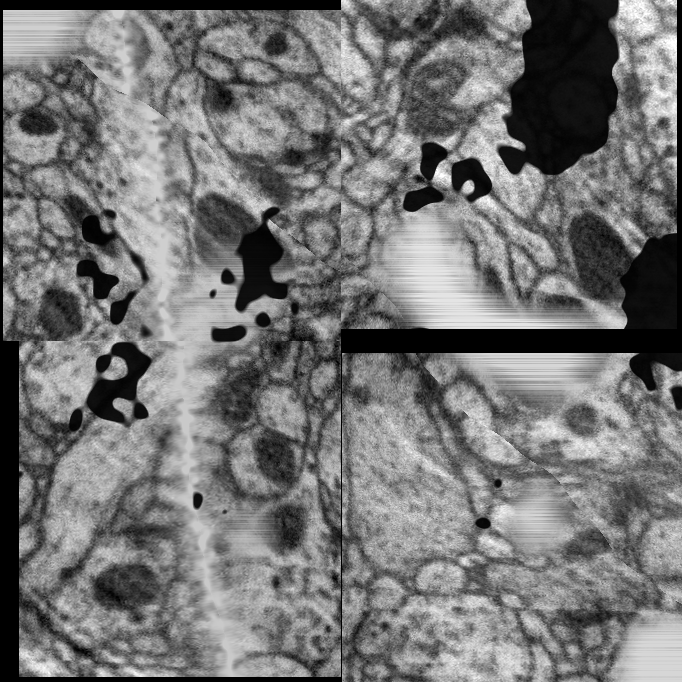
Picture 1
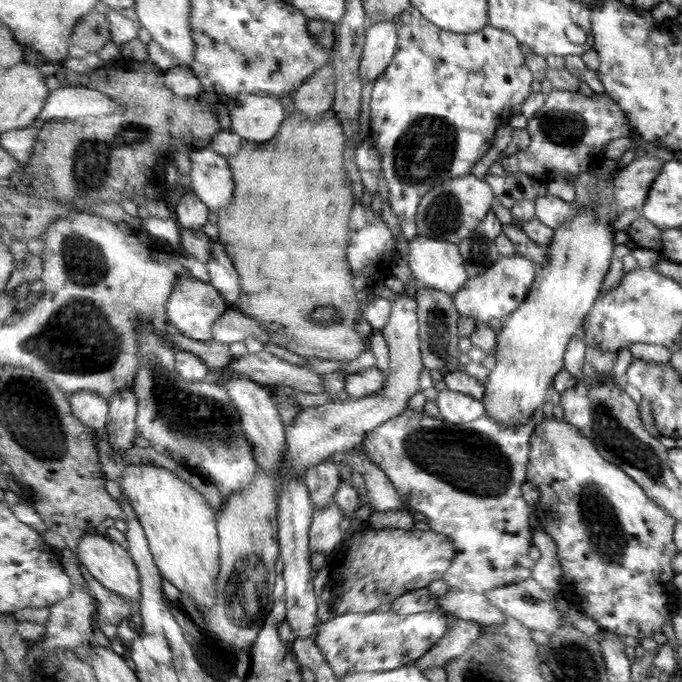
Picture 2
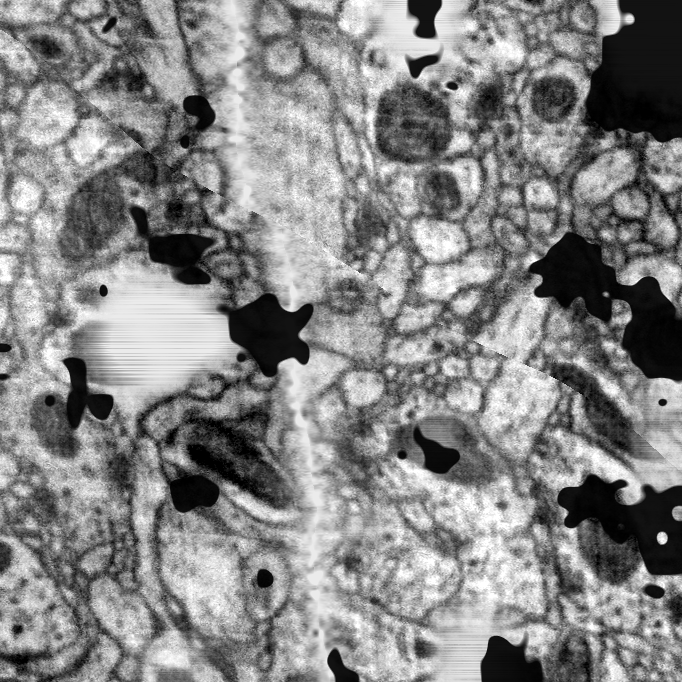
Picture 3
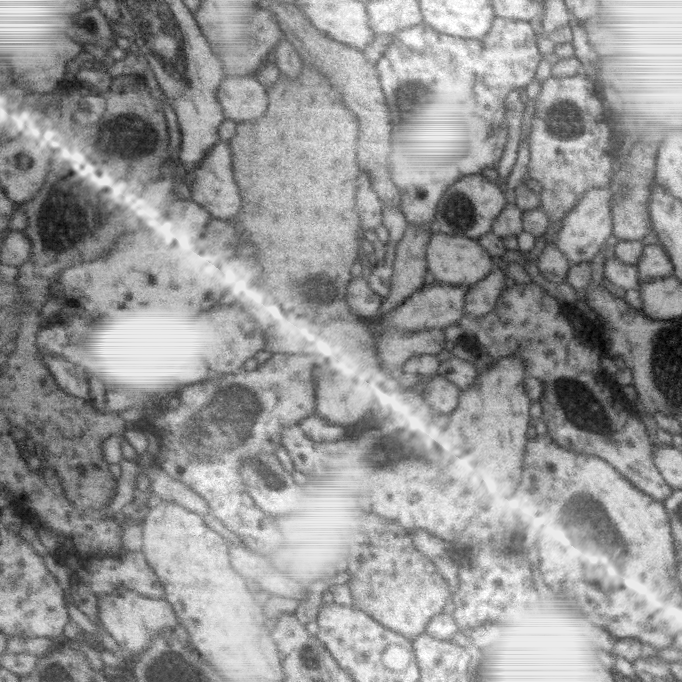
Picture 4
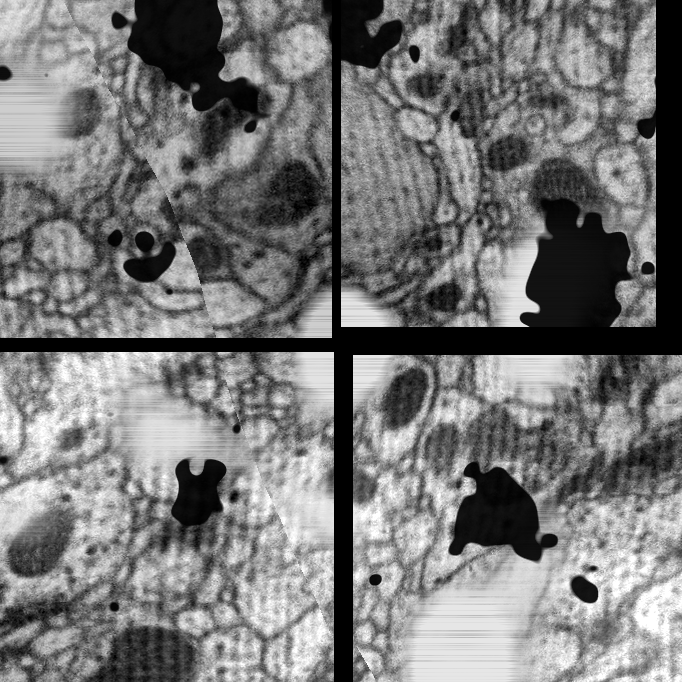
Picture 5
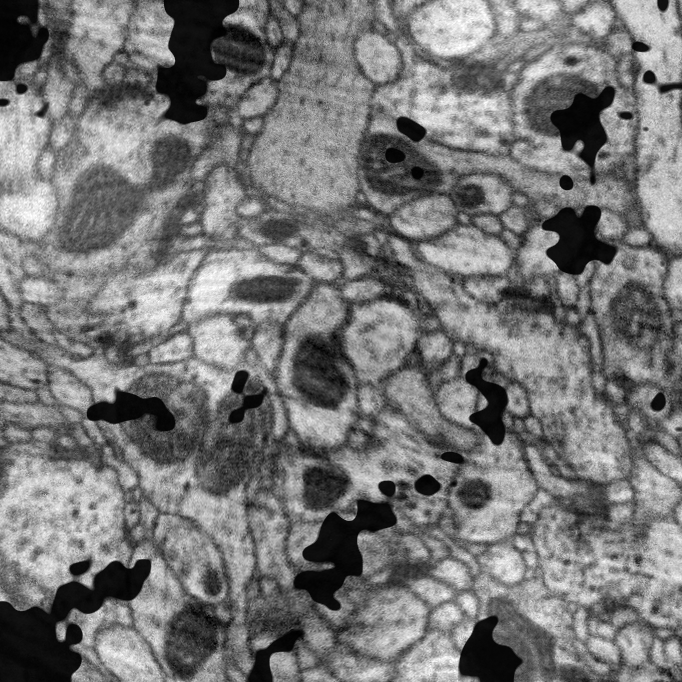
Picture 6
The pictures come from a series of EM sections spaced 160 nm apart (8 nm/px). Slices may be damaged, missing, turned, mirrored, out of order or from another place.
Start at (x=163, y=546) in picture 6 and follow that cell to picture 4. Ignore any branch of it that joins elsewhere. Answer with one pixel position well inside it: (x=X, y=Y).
(x=248, y=564)

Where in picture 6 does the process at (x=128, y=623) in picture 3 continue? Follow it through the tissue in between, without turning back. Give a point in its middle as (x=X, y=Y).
(x=125, y=654)

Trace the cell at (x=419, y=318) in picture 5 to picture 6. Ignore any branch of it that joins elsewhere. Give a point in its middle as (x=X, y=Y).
(x=269, y=340)

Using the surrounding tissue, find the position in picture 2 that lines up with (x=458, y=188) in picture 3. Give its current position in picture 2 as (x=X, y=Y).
(x=464, y=210)

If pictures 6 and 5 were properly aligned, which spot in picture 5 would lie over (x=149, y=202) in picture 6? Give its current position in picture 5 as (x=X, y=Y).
(x=513, y=195)

